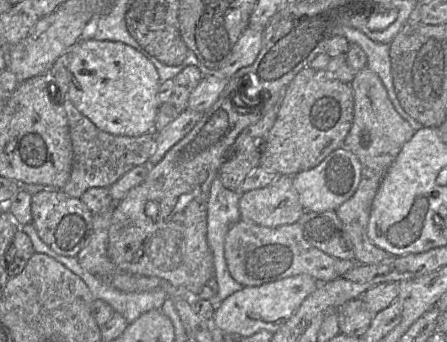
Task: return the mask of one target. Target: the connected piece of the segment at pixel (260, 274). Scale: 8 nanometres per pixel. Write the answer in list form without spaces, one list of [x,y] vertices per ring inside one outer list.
[[[239,220],[228,230],[224,255],[231,276],[241,285],[260,286],[299,274],[308,274],[319,283],[328,282],[352,269],[357,262],[332,257],[312,246],[303,236],[298,222],[264,227]]]

